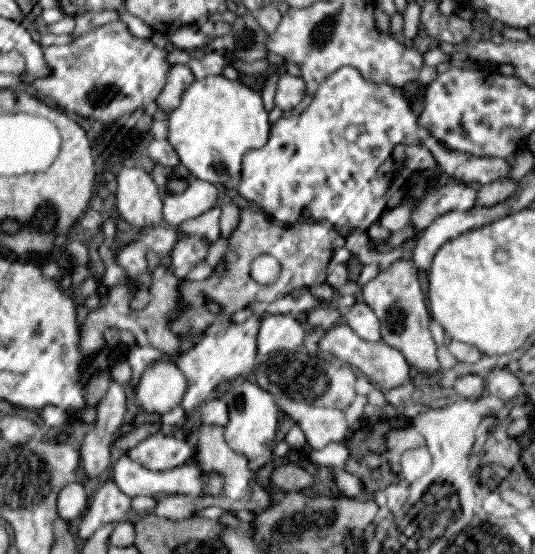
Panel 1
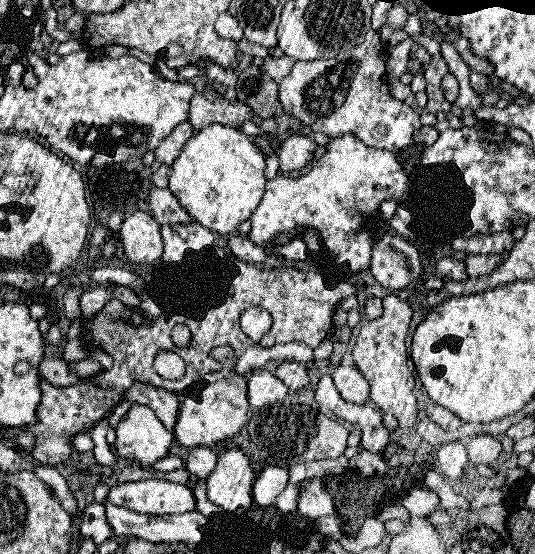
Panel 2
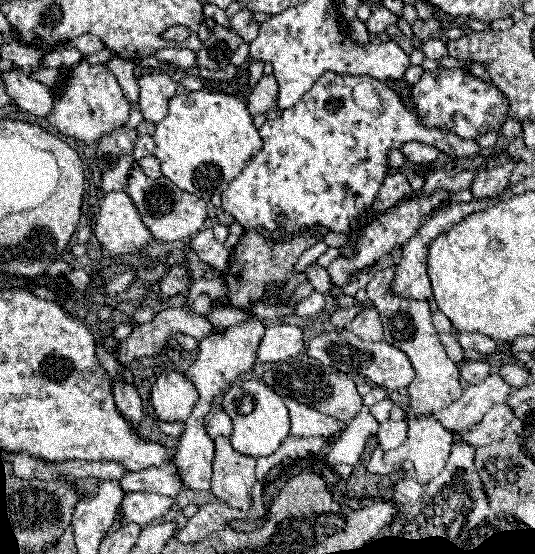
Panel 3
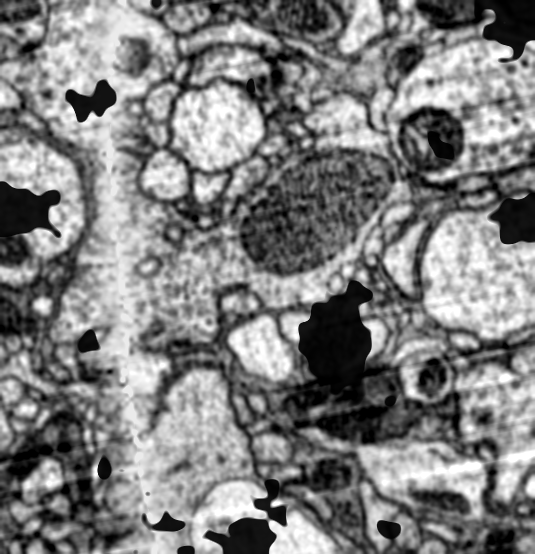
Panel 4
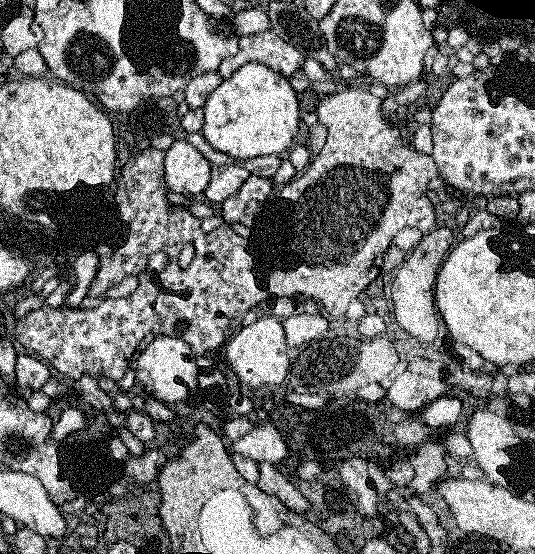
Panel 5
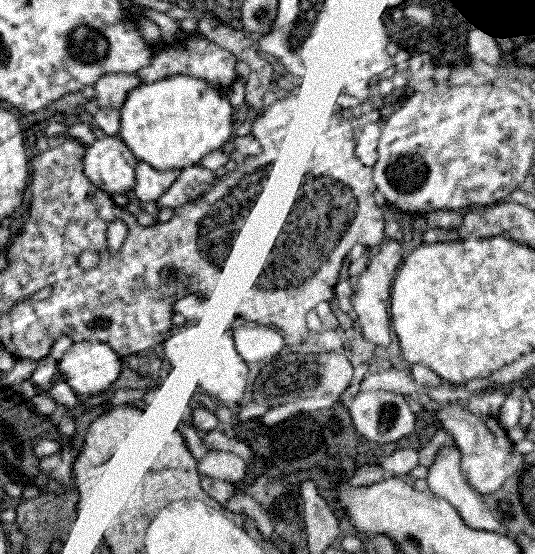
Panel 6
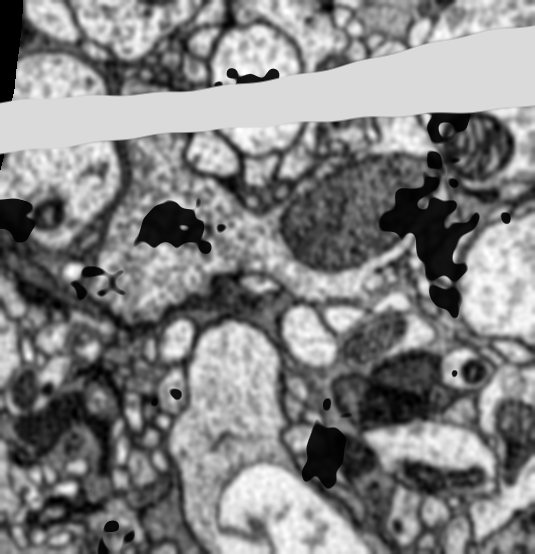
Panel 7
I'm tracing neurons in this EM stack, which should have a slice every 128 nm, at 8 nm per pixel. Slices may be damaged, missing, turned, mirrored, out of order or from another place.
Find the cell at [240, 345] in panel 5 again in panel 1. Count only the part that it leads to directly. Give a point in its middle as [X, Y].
[228, 356]

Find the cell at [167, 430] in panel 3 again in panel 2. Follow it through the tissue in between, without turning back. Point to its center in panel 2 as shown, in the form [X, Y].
[170, 463]

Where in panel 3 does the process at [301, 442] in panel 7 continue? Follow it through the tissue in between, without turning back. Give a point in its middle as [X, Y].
[261, 419]

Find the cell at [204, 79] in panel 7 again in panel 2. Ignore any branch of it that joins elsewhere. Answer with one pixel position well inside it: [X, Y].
[161, 178]

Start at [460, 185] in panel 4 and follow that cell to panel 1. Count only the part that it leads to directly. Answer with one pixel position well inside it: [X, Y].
[492, 194]

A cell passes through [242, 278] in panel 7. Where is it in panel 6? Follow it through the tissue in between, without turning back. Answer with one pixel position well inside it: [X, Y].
[193, 308]

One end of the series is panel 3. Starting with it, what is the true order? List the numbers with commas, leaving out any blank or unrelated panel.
3, 1, 2, 5, 6, 4, 7

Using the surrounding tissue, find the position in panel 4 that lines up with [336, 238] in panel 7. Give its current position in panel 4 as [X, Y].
[296, 236]

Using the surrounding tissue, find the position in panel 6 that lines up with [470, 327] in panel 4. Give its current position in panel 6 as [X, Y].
[437, 365]

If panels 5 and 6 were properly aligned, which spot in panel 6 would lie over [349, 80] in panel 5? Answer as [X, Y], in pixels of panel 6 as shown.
[277, 85]

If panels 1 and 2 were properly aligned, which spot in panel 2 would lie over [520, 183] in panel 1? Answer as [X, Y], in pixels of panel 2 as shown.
[516, 254]

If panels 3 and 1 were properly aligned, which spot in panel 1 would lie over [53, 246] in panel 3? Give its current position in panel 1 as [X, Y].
[59, 218]

